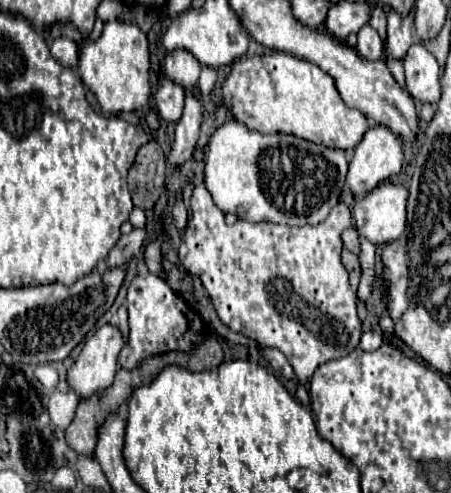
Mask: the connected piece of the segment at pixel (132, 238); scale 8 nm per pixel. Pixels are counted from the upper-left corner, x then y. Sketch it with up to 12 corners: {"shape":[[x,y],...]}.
{"shape":[[146,230],[122,236],[108,254],[108,268],[140,254]]}

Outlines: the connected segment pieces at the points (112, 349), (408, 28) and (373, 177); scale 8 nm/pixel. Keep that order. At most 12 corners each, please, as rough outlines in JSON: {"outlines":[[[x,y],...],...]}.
{"outlines":[[[94,332],[68,372],[78,398],[112,384],[124,338]],[[388,12],[384,60],[404,58],[414,14]],[[374,126],[356,146],[346,184],[364,196],[402,168],[402,140]]]}

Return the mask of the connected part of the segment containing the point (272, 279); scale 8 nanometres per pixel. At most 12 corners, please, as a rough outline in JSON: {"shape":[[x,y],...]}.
{"shape":[[194,188],[180,262],[300,384],[358,346],[344,202],[228,226]]}

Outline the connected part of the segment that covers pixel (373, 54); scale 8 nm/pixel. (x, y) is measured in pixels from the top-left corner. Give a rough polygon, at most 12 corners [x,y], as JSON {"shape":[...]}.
{"shape":[[366,24],[356,50],[368,60],[382,58],[382,38]]}

